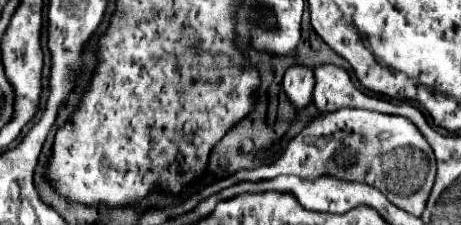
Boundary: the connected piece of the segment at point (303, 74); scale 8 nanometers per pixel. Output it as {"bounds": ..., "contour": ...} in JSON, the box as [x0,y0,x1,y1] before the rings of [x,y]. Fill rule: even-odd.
{"bounds":[282,66,314,110],"contour":[[[292,66],[284,74],[282,88],[296,110],[306,108],[312,102],[312,88],[314,88],[314,72],[304,66]]]}

